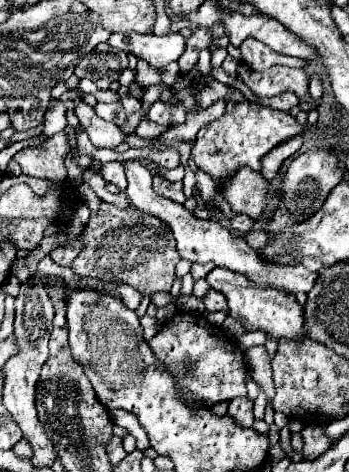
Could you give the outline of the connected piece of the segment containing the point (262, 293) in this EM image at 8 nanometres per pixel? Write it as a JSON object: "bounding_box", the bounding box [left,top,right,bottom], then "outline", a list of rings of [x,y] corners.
{"bounding_box":[206,268,306,338],"outline":[[[214,268],[208,272],[206,282],[222,292],[228,298],[230,314],[236,316],[246,330],[266,330],[274,338],[284,338],[284,336],[300,336],[306,334],[302,328],[304,324],[304,312],[302,306],[296,302],[296,296],[286,294],[286,290],[278,288],[268,288],[268,286],[254,286],[248,278],[242,278],[242,274],[234,274],[232,270],[226,268]]]}

